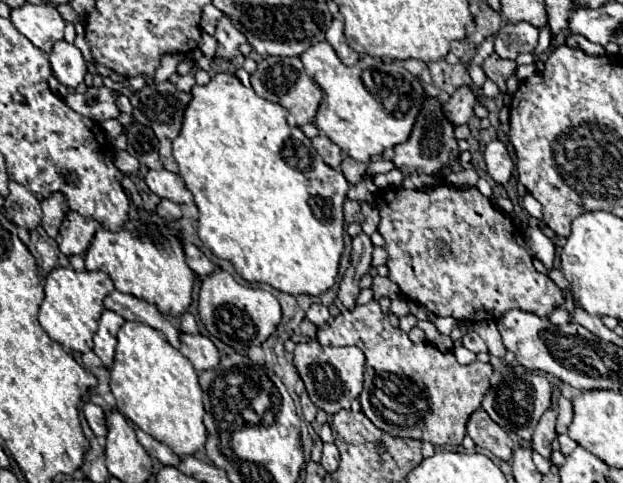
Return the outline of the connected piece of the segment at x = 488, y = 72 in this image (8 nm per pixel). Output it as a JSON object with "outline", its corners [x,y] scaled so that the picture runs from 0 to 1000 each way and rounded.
{"outline":[[[791,108],[791,112],[778,122],[774,141],[782,161],[798,170],[804,190],[814,190],[814,161],[820,153],[827,153],[830,133],[827,133],[827,124],[807,124],[796,108]]]}

